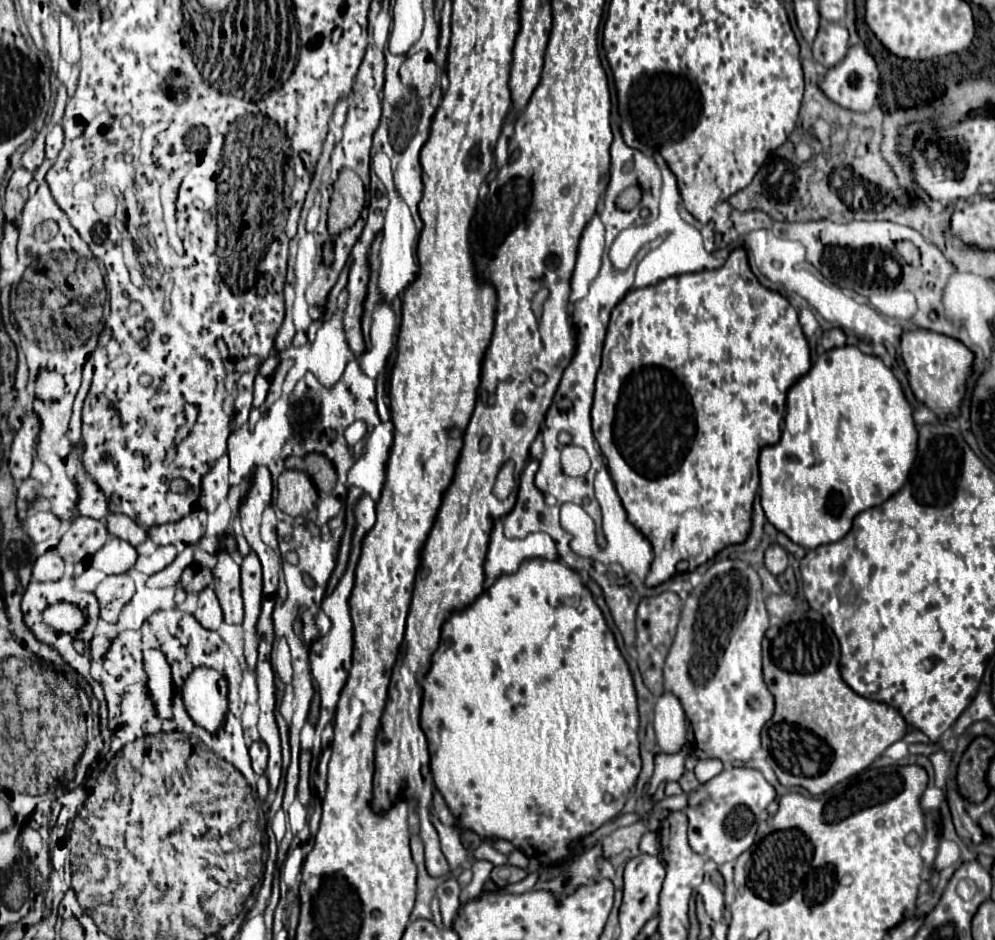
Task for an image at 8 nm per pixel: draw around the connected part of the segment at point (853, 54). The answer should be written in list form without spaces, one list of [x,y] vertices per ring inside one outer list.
[[[858,43],[848,49],[846,57],[838,65],[824,73],[824,77],[818,81],[818,87],[830,101],[838,103],[840,107],[846,107],[850,111],[870,111],[880,91],[880,73],[874,57],[866,53],[866,47],[862,43]]]

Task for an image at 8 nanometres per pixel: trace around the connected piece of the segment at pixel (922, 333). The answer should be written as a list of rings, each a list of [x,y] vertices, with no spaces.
[[[906,329],[900,337],[900,353],[908,369],[910,387],[916,399],[930,407],[940,419],[944,419],[946,415],[958,415],[960,401],[966,393],[966,379],[972,371],[972,351],[952,337],[938,335],[926,329]]]

